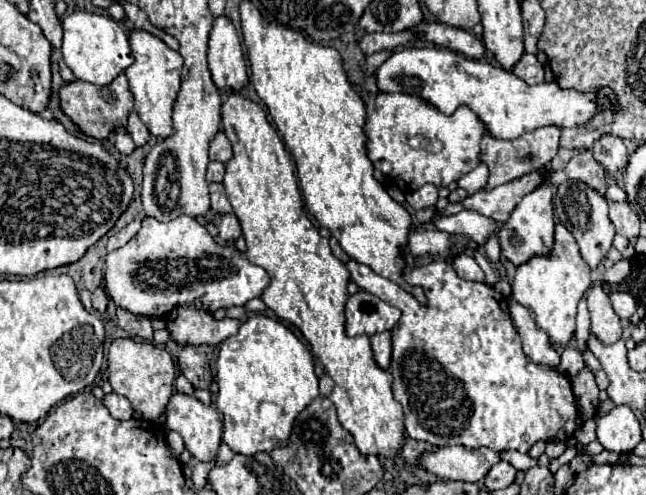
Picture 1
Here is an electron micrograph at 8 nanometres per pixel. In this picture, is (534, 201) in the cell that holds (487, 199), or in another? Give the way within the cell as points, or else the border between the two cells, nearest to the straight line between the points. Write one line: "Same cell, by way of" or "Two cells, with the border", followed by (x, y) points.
Two cells, with the border (500, 226), (509, 220), (513, 210), (515, 210), (515, 206), (521, 202), (523, 196), (536, 190), (537, 186), (544, 180), (541, 170)

